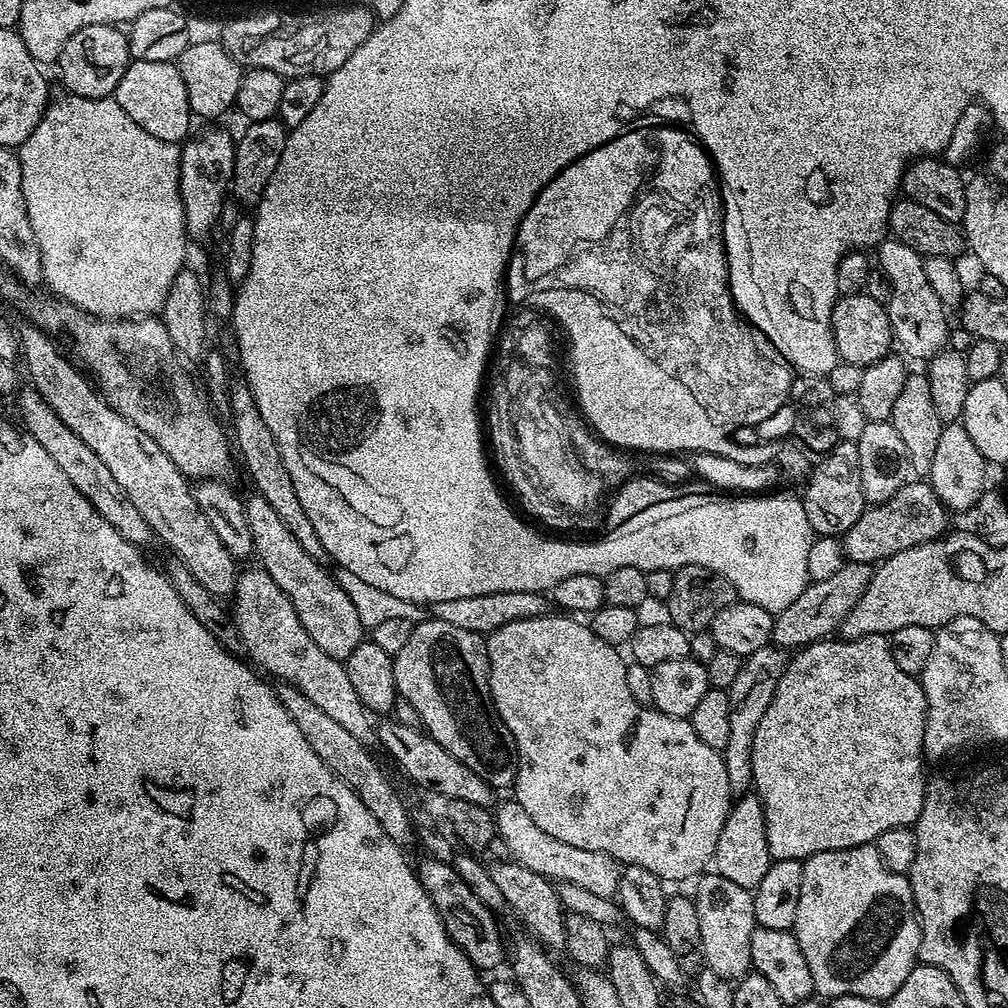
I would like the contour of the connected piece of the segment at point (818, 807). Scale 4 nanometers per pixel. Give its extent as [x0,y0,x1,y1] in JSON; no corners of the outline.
[752,636,928,861]

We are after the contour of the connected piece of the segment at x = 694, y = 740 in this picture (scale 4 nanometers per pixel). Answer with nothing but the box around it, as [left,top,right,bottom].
[486,614,734,882]

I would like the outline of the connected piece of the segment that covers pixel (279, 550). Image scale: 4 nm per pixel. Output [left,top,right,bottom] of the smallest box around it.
[245,492,366,662]

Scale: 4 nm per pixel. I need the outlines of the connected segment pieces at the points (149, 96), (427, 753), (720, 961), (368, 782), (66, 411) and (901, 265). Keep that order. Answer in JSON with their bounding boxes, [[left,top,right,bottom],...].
[[114,60,194,144],[375,718,494,808],[694,870,757,982],[274,683,418,850],[19,322,238,597],[875,238,949,362]]

